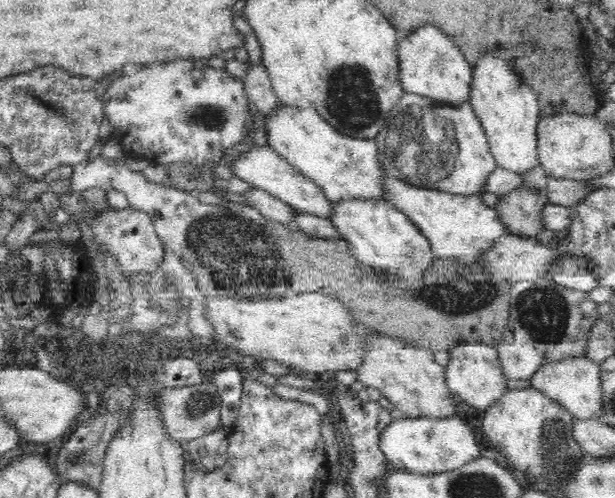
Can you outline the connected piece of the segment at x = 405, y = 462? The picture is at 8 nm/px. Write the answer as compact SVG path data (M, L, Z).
M397 416L395 422L381 433L380 446L384 450L383 453L389 457L392 468L417 476L453 472L482 457L473 430L461 418Z

